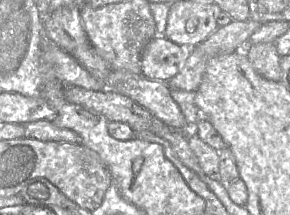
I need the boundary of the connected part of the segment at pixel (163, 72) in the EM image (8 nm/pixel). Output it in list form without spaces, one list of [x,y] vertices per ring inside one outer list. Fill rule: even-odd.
[[[156,35],[141,55],[141,74],[149,80],[168,82],[182,68],[187,49]]]

